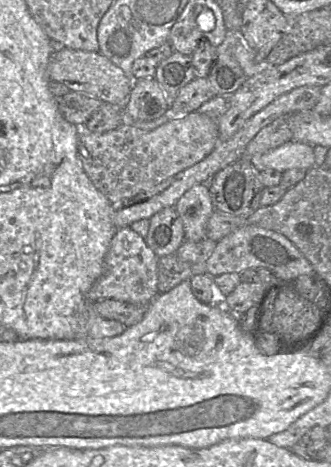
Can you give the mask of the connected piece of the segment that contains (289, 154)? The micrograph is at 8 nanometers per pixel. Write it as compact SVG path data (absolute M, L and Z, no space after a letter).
M291 140L269 152L254 155L250 161L260 171L265 168L281 173L293 168L309 170L315 166L314 147Z

